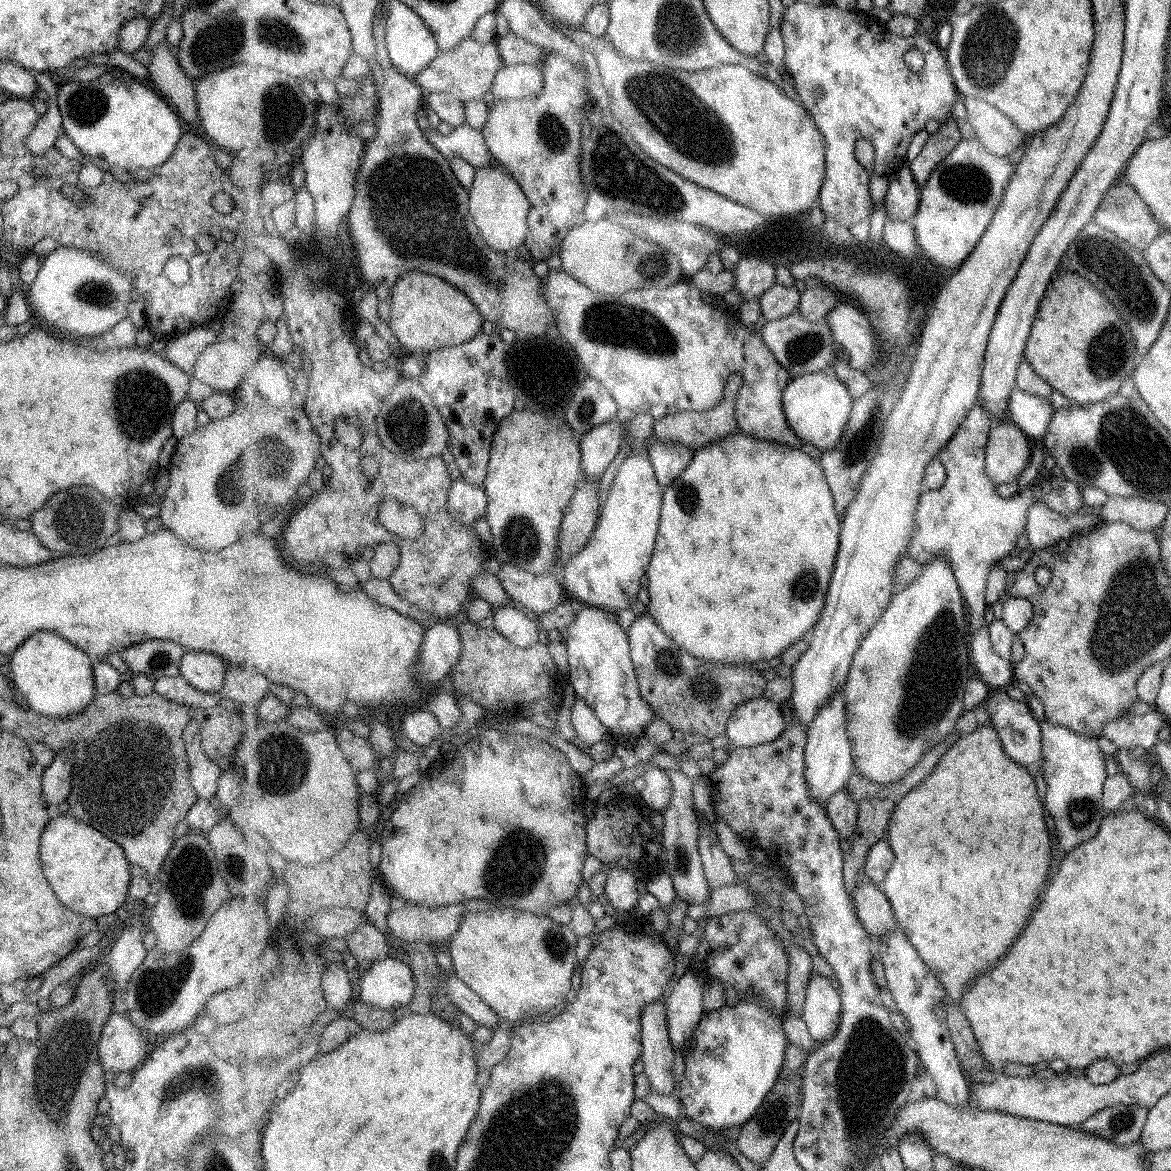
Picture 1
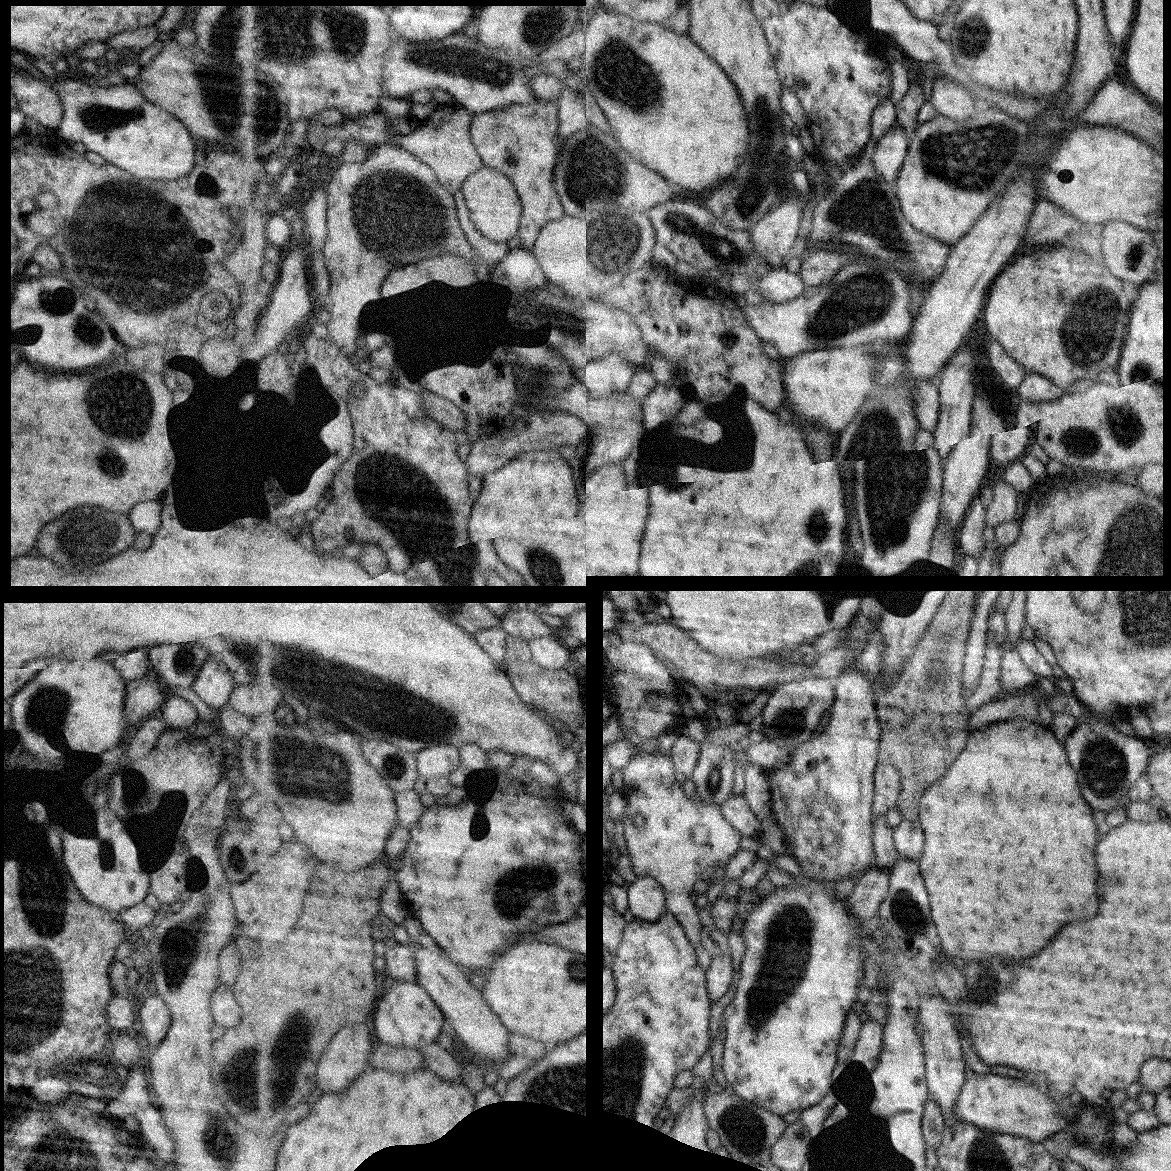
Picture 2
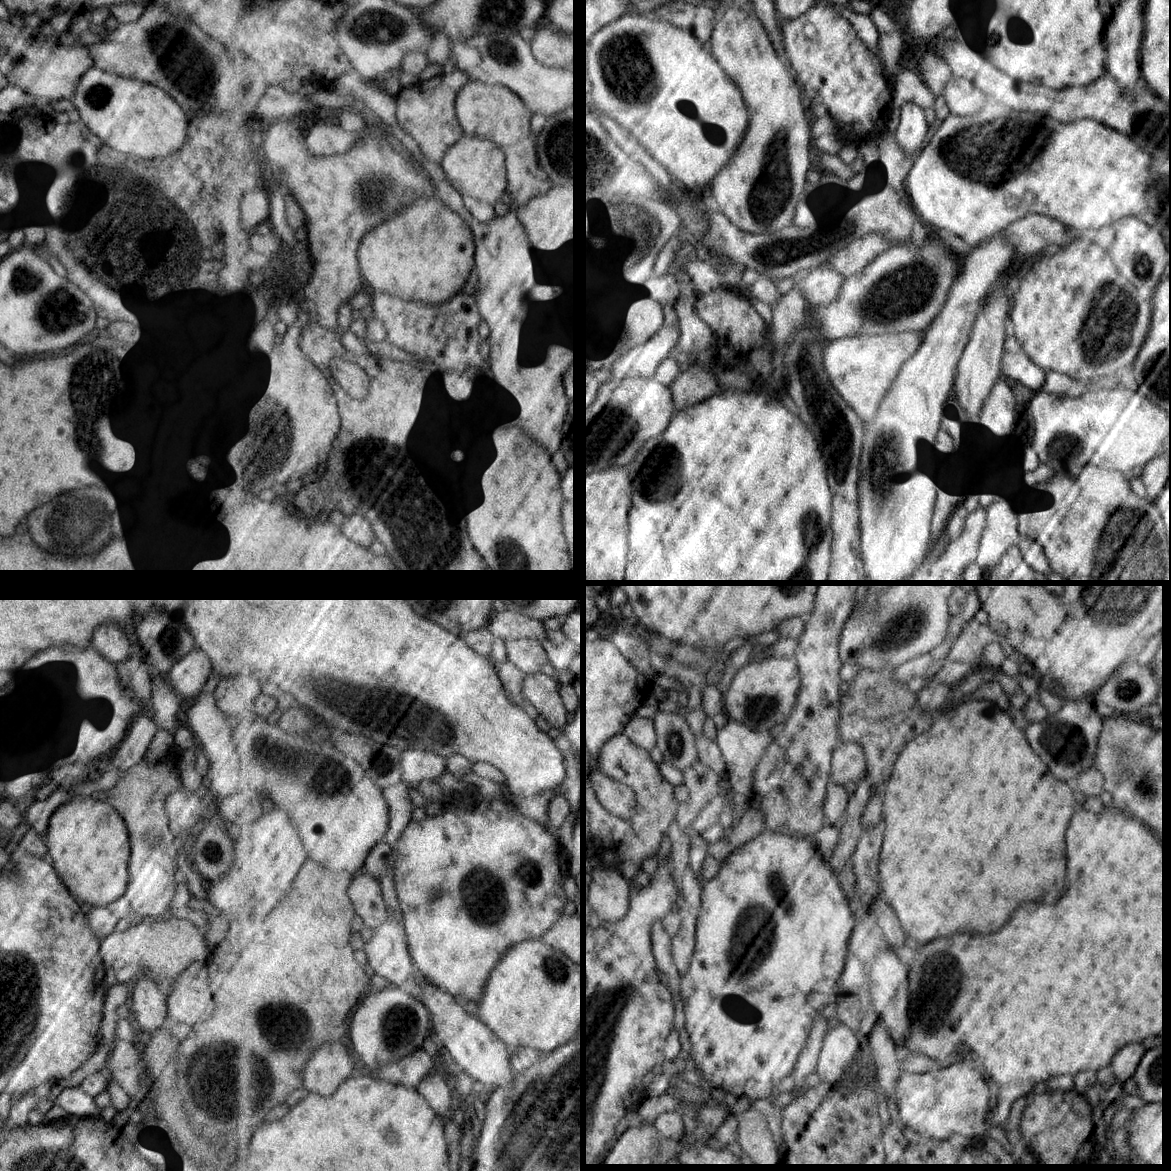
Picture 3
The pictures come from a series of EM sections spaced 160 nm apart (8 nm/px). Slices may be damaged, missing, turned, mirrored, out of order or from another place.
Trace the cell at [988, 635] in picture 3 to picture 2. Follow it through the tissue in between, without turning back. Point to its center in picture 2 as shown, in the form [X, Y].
[1017, 614]

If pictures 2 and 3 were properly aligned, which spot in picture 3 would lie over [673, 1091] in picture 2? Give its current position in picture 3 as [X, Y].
[636, 1081]

